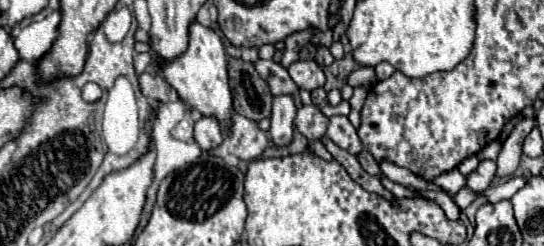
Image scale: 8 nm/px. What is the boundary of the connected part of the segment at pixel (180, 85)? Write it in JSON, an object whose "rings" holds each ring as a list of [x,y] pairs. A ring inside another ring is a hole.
{"rings":[[[198,20],[192,22],[188,30],[190,42],[184,54],[176,56],[172,62],[164,62],[158,58],[160,70],[164,80],[174,86],[188,108],[198,108],[204,116],[214,116],[218,122],[228,128],[230,112],[232,112],[232,92],[228,86],[228,72],[226,72],[226,54],[222,38],[212,30],[202,26]]]}

